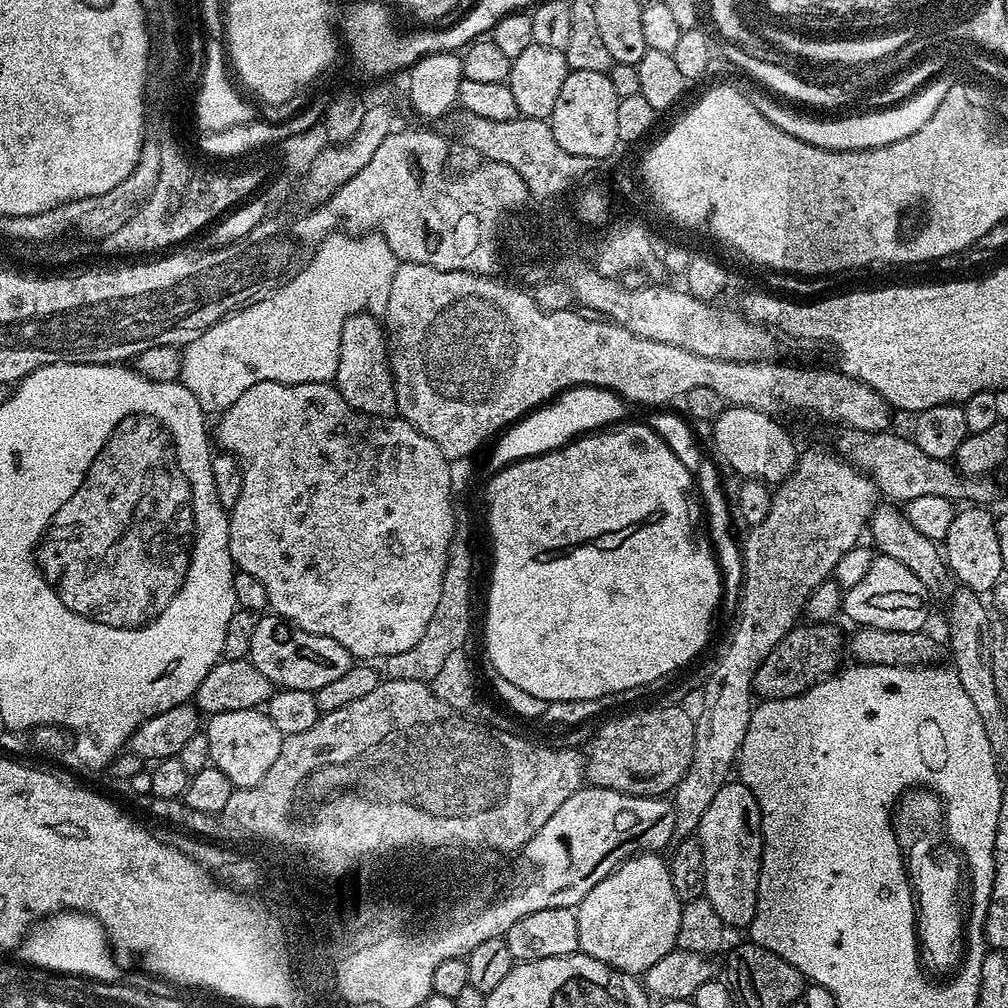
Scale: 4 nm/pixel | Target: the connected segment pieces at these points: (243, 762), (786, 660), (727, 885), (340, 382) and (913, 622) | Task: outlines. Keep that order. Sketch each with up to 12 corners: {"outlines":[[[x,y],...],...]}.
{"outlines":[[[267,711],[209,715],[212,764],[236,788],[274,766],[284,737]],[[804,622],[758,666],[761,697],[798,696],[841,667],[832,622]],[[724,784],[702,815],[704,895],[725,925],[756,917],[760,803]],[[385,325],[342,328],[334,387],[356,413],[396,412]],[[880,554],[845,591],[853,625],[918,632],[926,585]]]}

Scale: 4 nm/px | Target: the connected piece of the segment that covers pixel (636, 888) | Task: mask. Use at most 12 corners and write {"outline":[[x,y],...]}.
{"outline":[[636,856],[575,909],[579,951],[642,974],[676,948],[667,863]]}

